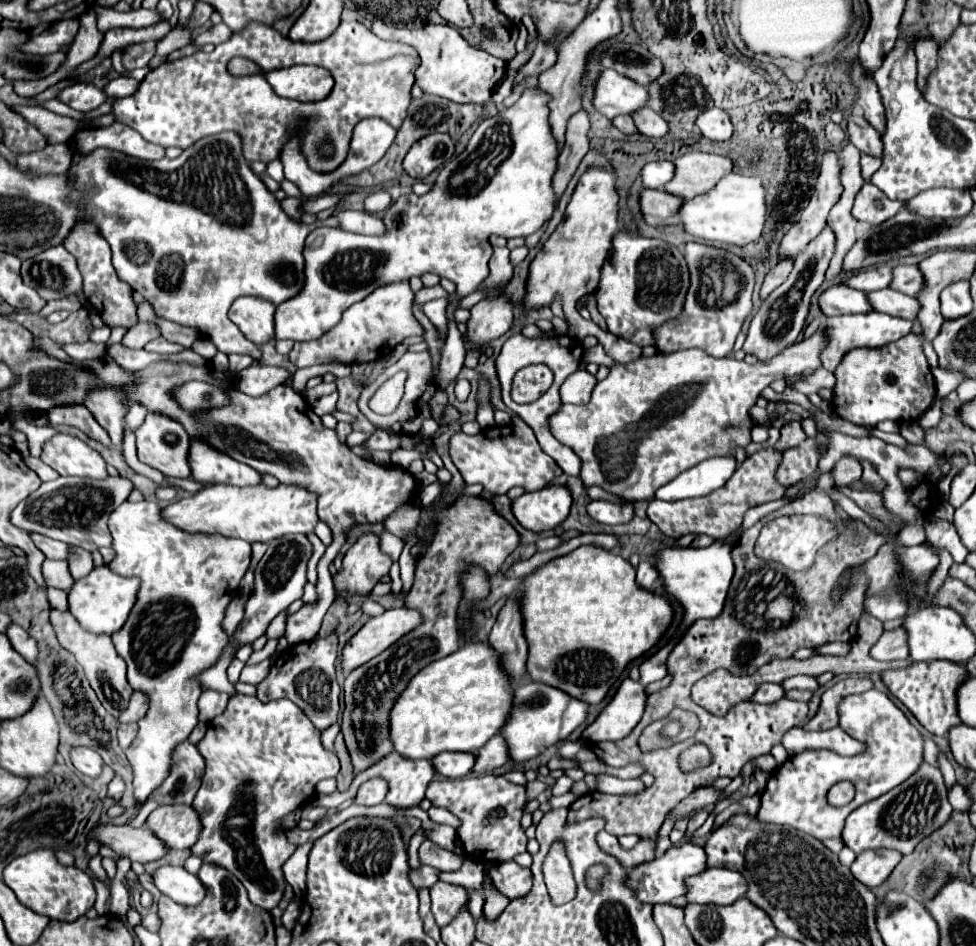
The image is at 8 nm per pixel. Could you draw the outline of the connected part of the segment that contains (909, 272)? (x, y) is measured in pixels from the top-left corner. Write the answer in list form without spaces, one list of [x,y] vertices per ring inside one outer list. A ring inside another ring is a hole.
[[[896,266],[890,286],[908,296],[918,296],[924,290],[924,276],[918,266]]]

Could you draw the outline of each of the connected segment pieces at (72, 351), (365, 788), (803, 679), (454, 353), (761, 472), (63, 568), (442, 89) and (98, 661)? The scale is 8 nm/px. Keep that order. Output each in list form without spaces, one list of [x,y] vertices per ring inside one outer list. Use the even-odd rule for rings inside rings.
[[[94,342],[74,343],[63,345],[64,351],[74,360],[83,361],[102,357],[104,354],[103,346]]]
[[[370,778],[358,788],[354,802],[364,804],[364,806],[374,806],[374,804],[384,802],[386,792],[388,792],[388,784],[384,778]]]
[[[806,674],[788,678],[788,680],[782,682],[782,686],[784,686],[784,690],[786,690],[786,688],[788,688],[788,690],[792,690],[792,688],[802,688],[802,690],[812,690],[812,692],[820,688],[818,678],[816,678],[816,676],[806,676]]]
[[[449,304],[446,308],[448,318],[448,334],[442,348],[441,360],[438,366],[439,374],[435,377],[437,386],[445,390],[451,381],[456,380],[465,359],[463,336],[454,321],[457,304]]]
[[[774,446],[762,448],[748,456],[734,472],[734,476],[728,480],[726,486],[710,492],[704,498],[688,498],[688,500],[676,500],[676,502],[664,502],[664,500],[652,500],[648,506],[648,518],[670,538],[678,540],[686,534],[708,534],[712,538],[726,538],[730,532],[740,526],[744,514],[748,508],[780,500],[788,486],[780,484],[776,480],[776,470],[780,466],[780,452]]]
[[[44,560],[42,564],[42,576],[46,580],[46,586],[56,586],[62,590],[70,590],[70,586],[74,584],[74,578],[68,572],[68,564],[64,560]]]
[[[382,22],[374,24],[374,32],[378,36],[384,36],[386,40],[398,40],[406,42],[416,48],[420,54],[420,66],[416,70],[416,84],[422,88],[424,94],[440,96],[452,102],[458,100],[474,100],[474,104],[486,104],[492,96],[492,90],[506,74],[506,62],[500,58],[490,56],[484,50],[478,50],[470,46],[458,30],[454,30],[448,24],[428,24],[418,30],[398,30],[390,28]]]
[[[54,608],[50,610],[50,624],[56,632],[56,638],[58,638],[60,646],[66,648],[78,660],[78,664],[82,664],[84,674],[86,674],[92,690],[96,692],[98,700],[102,702],[102,706],[114,718],[118,718],[124,712],[124,708],[128,708],[128,700],[130,700],[134,690],[126,680],[126,664],[118,656],[118,652],[114,650],[114,644],[112,644],[110,636],[96,636],[96,634],[84,630],[70,612],[60,612],[60,610],[54,610]]]

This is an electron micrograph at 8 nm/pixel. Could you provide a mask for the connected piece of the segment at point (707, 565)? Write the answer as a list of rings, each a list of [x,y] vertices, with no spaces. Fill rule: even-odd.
[[[714,542],[708,548],[666,548],[658,552],[658,572],[664,578],[664,586],[668,594],[672,594],[676,600],[682,600],[684,606],[682,628],[692,626],[700,618],[716,618],[722,612],[730,580],[734,576],[730,550],[730,544]]]

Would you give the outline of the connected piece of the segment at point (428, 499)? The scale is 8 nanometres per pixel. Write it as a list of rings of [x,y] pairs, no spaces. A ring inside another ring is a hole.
[[[434,482],[434,484],[430,484],[430,486],[422,486],[420,492],[418,492],[418,500],[416,500],[416,502],[418,502],[420,506],[432,504],[432,502],[442,494],[442,488],[444,488],[442,482]]]

